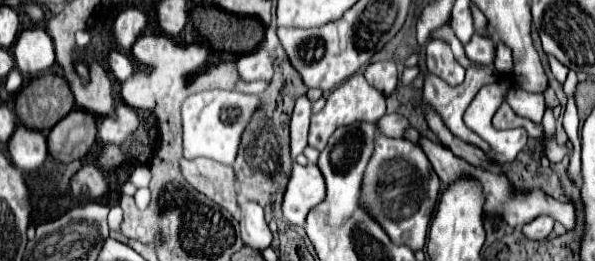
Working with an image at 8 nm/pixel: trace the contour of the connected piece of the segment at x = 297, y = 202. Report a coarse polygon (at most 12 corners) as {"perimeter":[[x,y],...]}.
{"perimeter":[[295,164],[283,214],[305,226],[323,202],[325,178],[317,164]]}

